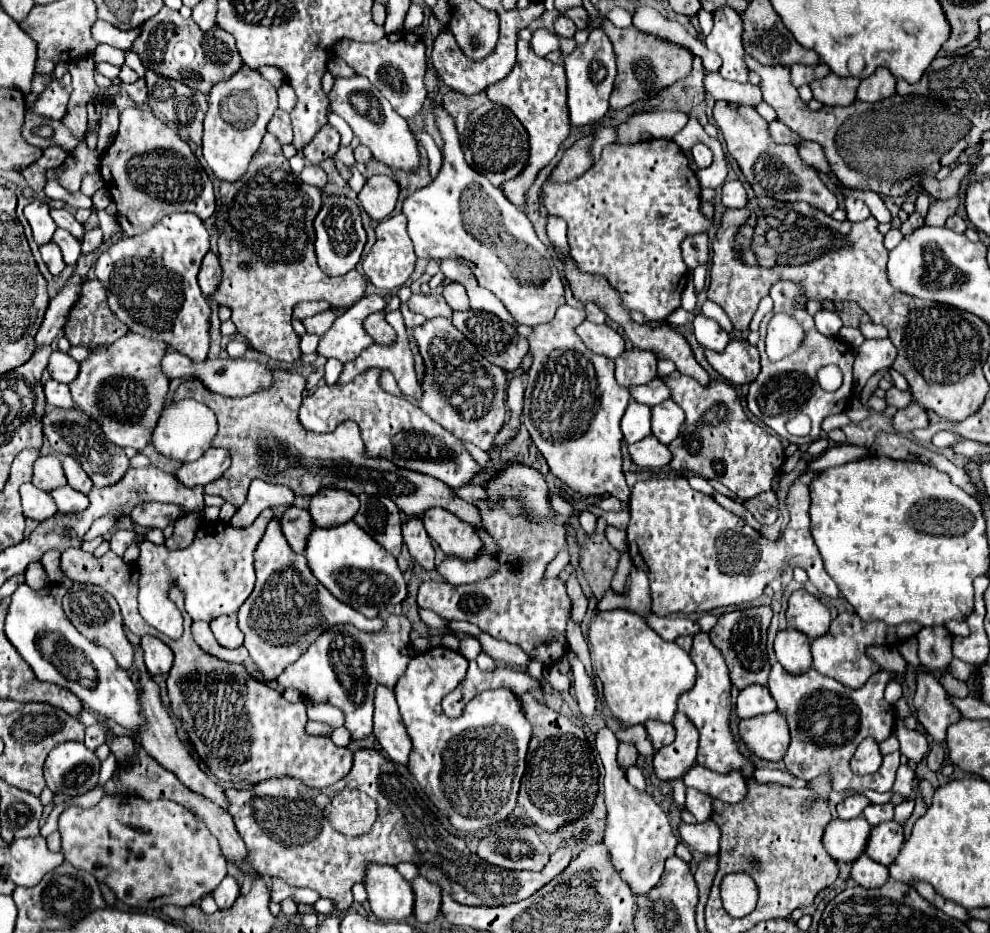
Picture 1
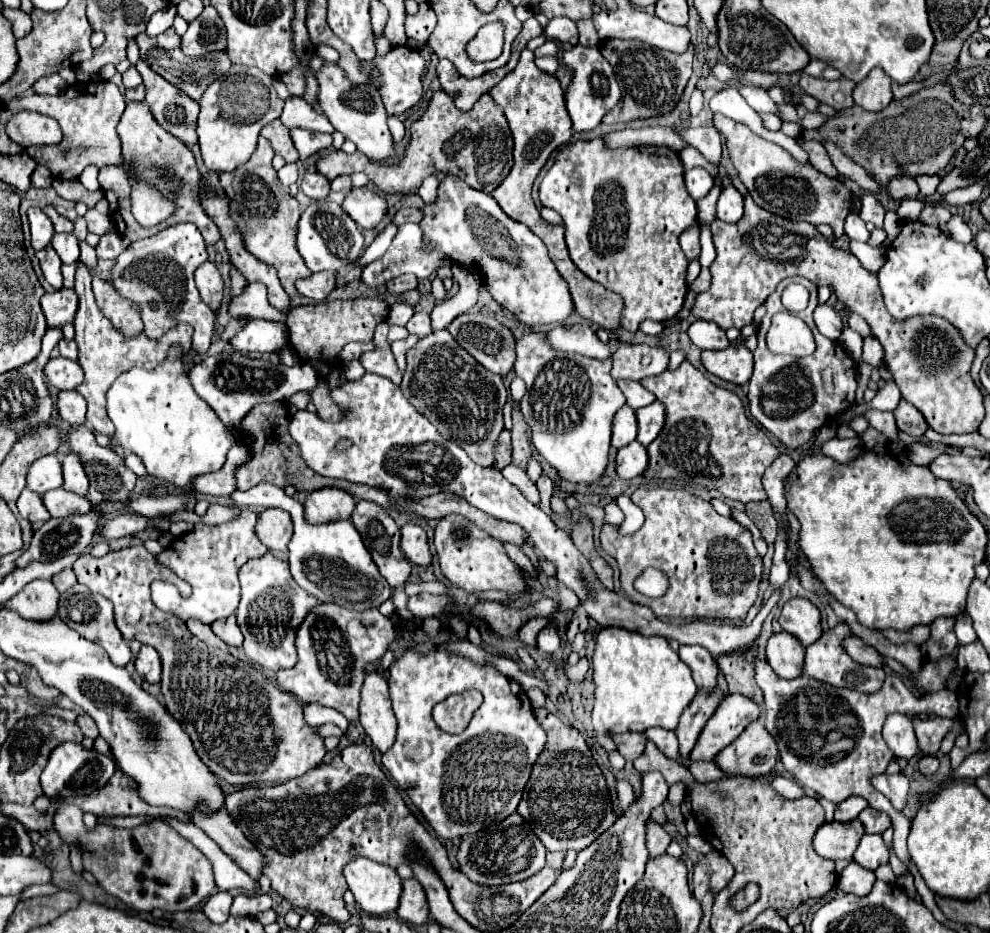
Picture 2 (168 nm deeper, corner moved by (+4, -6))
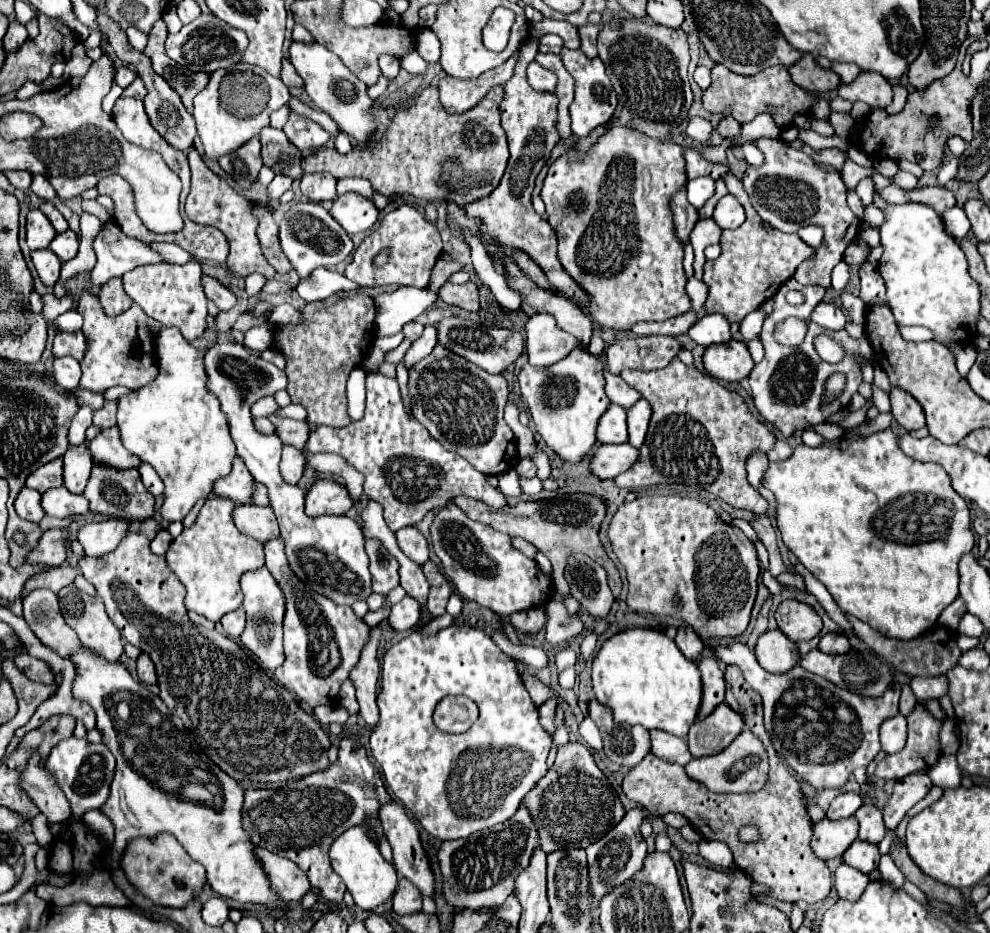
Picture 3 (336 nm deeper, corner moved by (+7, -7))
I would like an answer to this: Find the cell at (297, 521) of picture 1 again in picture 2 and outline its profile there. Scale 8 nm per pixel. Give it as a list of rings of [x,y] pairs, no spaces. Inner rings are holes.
[[[267,508],[259,514],[255,532],[257,532],[257,538],[269,550],[287,552],[287,544],[289,544],[289,538],[293,534],[293,522],[285,510]]]

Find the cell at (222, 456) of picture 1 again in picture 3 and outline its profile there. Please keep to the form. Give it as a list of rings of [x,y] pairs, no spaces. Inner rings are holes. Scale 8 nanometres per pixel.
[[[234,457],[232,461],[232,471],[230,475],[218,479],[212,487],[212,493],[216,497],[224,497],[224,499],[232,499],[236,501],[238,505],[244,505],[244,503],[250,503],[252,501],[252,475],[250,471],[246,469],[242,457]]]

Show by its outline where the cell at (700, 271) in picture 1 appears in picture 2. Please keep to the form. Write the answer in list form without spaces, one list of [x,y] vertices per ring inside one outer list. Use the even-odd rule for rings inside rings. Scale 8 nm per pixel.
[[[698,222],[700,227],[701,252],[699,262],[702,268],[709,268],[716,257],[716,250],[712,240],[711,228],[702,222]]]

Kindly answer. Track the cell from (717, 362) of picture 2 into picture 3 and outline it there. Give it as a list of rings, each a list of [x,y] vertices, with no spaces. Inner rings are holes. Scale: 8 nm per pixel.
[[[744,341],[710,345],[704,353],[706,373],[718,381],[740,381],[750,375],[754,361]]]

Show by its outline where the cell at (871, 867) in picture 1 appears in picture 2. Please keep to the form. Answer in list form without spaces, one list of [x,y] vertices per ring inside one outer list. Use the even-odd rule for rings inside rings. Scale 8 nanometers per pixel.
[[[849,862],[843,872],[839,874],[837,888],[843,890],[845,894],[855,894],[855,896],[867,896],[875,884],[875,874],[871,870],[865,870],[857,862]]]

